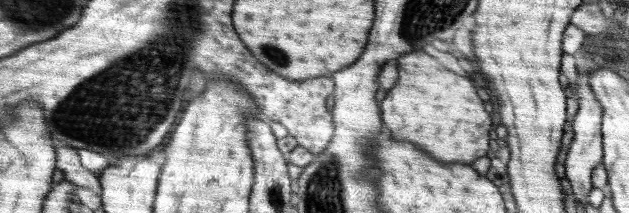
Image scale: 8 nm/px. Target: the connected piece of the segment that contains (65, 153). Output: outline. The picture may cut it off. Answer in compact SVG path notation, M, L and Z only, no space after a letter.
M60 143L57 146L57 153L59 153L57 169L61 169L65 180L73 182L76 187L91 188L96 194L100 195L102 187L99 178L97 178L95 172L82 166L78 150Z

